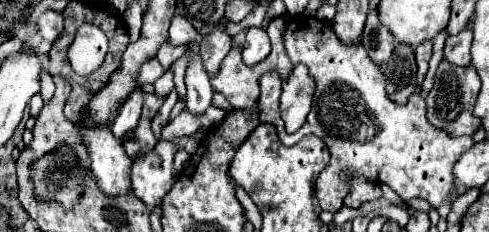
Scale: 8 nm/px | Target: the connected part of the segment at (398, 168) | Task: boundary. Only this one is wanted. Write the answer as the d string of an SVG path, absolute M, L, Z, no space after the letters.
M295 17L287 23L283 43L293 65L307 65L317 83L311 107L311 123L305 123L297 133L285 133L279 113L281 75L271 71L259 81L259 121L271 123L285 145L293 145L307 135L321 137L331 153L331 163L321 171L315 183L315 193L321 209L339 211L341 205L341 169L365 175L369 181L387 183L401 199L421 197L431 207L439 209L445 199L455 191L453 165L461 153L473 147L473 137L453 137L433 127L425 117L425 101L413 93L407 105L397 105L385 95L385 77L365 49L357 45L341 45L333 29L319 19Z

